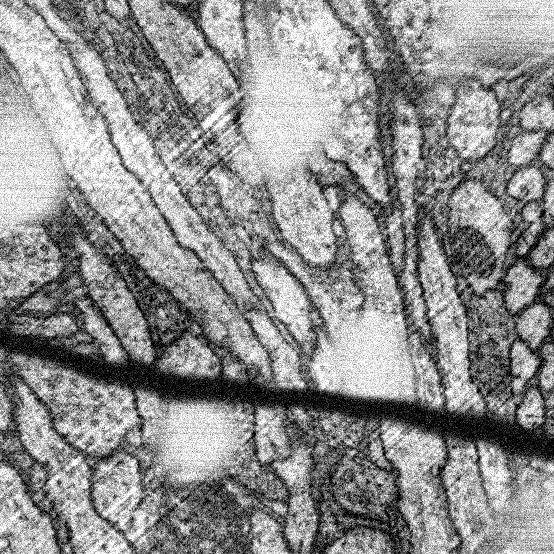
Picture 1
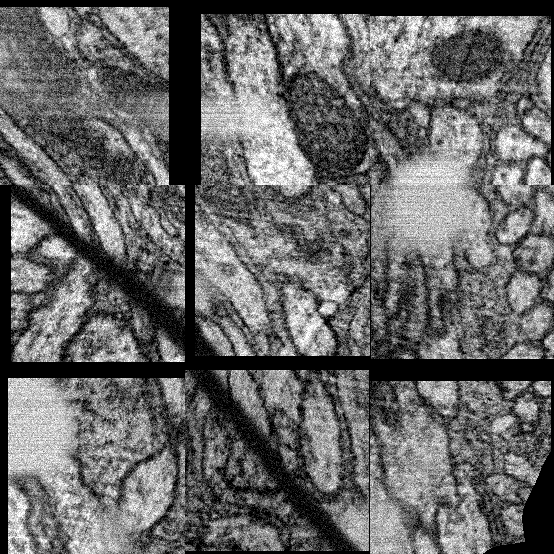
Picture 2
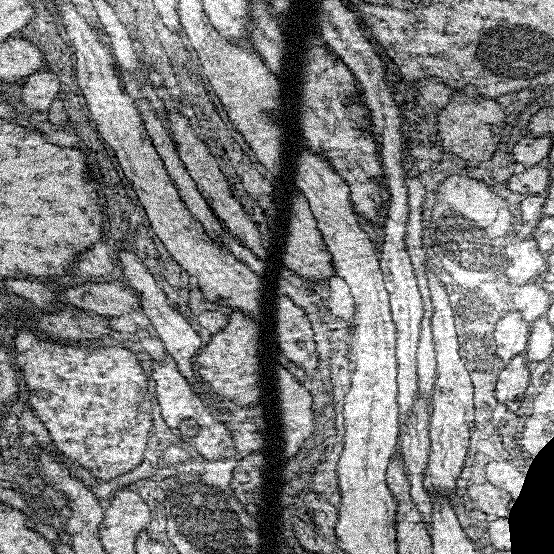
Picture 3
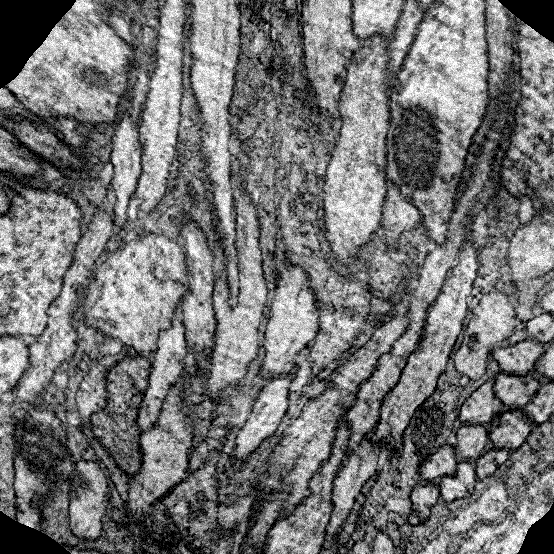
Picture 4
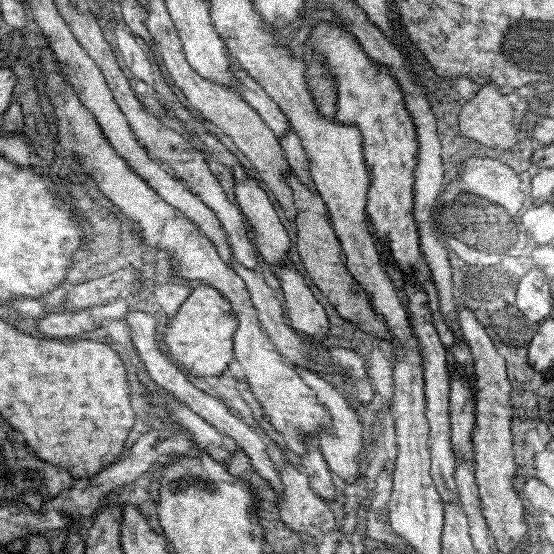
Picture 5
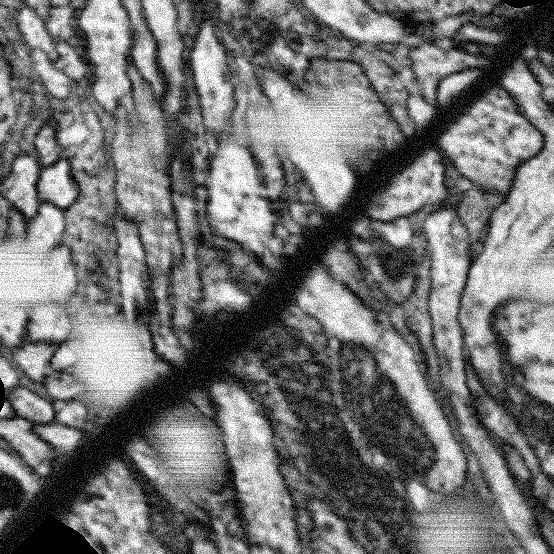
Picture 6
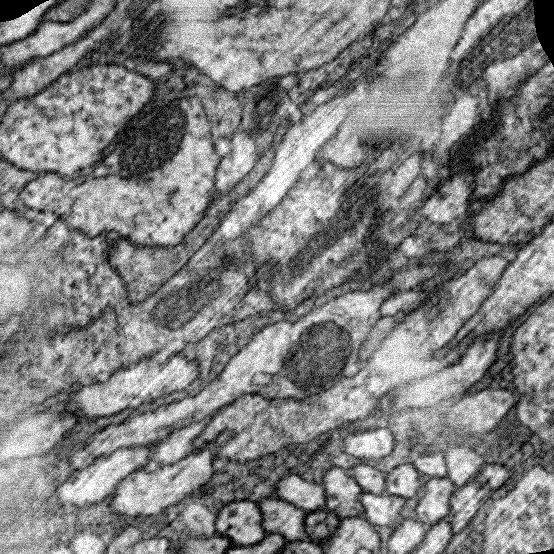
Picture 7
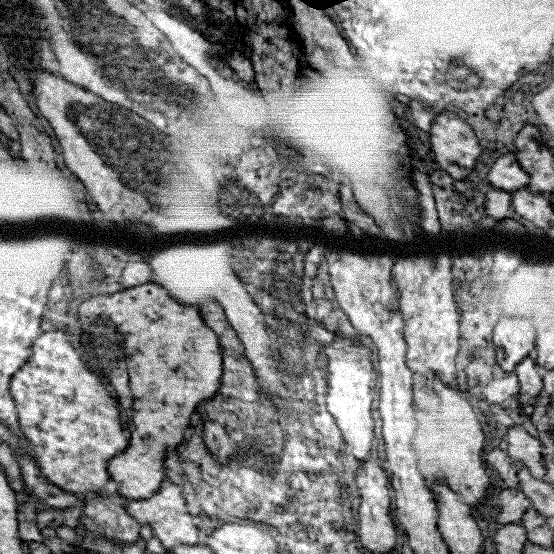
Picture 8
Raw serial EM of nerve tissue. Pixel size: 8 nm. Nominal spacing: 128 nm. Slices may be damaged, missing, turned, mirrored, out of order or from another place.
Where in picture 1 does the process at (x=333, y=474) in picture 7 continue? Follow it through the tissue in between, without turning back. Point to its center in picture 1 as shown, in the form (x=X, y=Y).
(x=546, y=254)

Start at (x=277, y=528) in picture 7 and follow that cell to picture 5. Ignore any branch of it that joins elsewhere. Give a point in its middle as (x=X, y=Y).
(x=547, y=258)

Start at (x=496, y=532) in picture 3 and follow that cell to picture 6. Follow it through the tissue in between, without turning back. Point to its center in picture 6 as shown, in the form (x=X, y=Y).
(x=58, y=24)

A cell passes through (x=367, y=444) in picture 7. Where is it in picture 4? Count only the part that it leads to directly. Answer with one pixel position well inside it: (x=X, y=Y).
(x=493, y=320)

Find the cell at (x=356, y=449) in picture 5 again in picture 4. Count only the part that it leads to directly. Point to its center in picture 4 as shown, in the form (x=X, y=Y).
(x=236, y=348)

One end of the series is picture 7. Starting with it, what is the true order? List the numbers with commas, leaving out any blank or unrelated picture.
7, 8, 6, 2, 4, 1, 3, 5

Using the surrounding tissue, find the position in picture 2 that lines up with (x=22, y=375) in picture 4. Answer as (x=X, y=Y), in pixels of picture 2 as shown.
(x=158, y=500)

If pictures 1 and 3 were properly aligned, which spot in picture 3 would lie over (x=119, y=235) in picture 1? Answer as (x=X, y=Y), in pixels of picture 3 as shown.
(x=145, y=203)

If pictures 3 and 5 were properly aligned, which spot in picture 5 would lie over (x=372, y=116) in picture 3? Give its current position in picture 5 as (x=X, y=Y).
(x=407, y=112)

